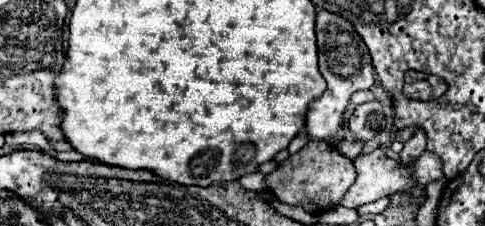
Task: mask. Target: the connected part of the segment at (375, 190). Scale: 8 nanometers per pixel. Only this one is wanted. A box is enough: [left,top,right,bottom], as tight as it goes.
[339,148,443,208]

